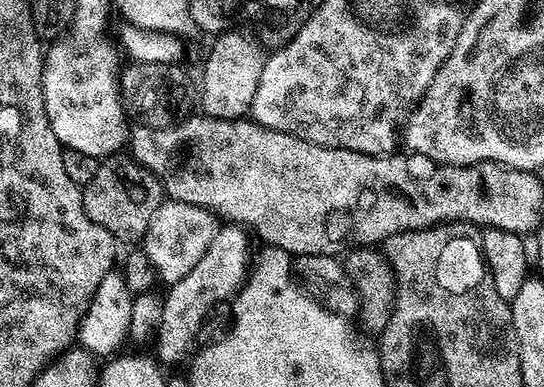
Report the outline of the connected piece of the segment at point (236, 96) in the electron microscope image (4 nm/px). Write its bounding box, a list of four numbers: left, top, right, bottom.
[203,28,265,118]

